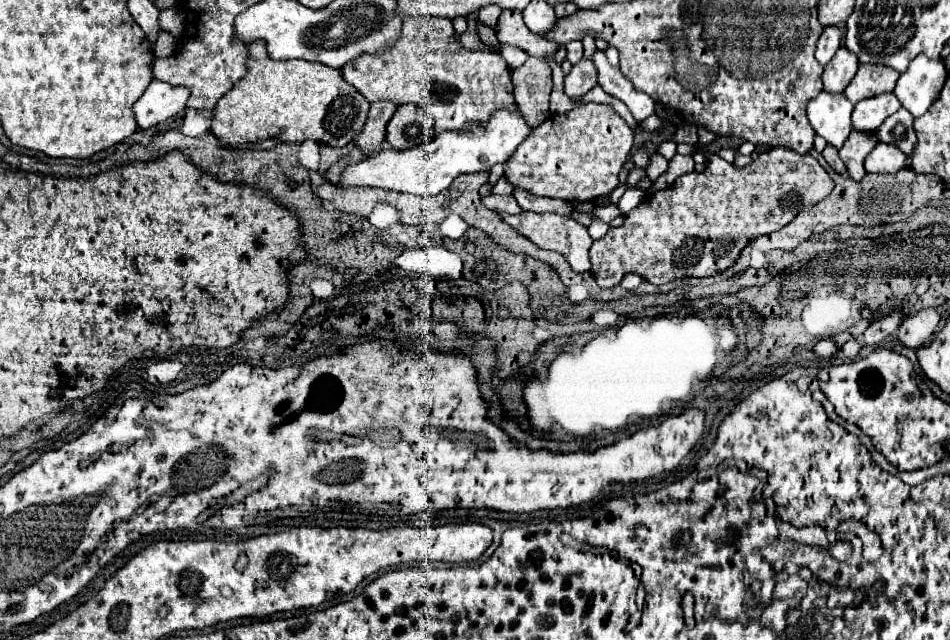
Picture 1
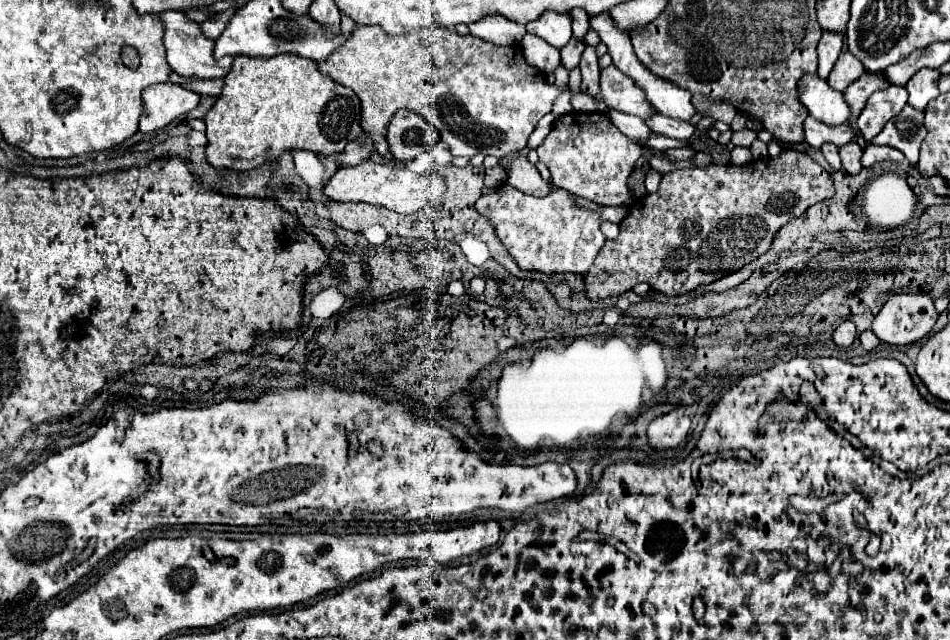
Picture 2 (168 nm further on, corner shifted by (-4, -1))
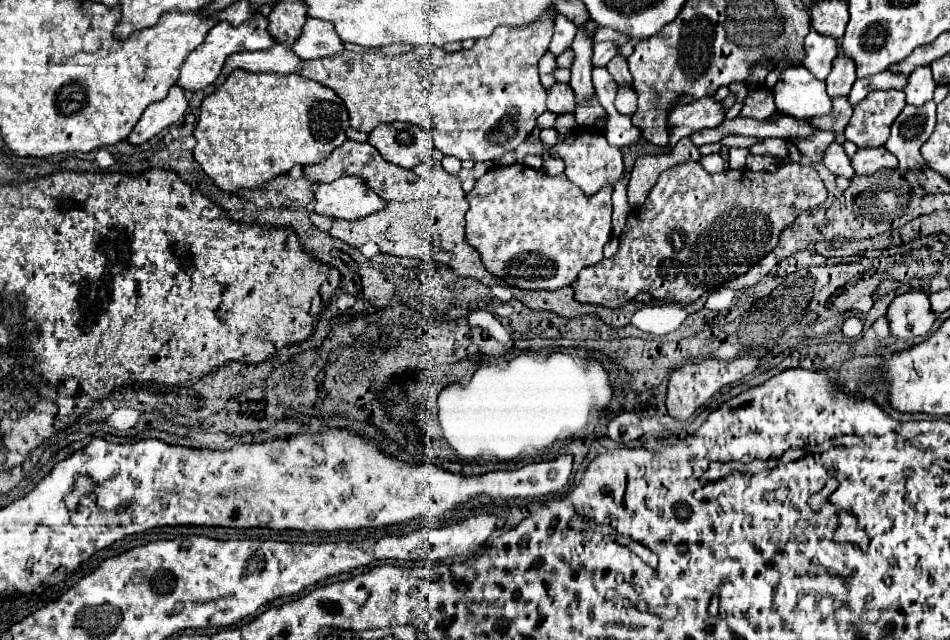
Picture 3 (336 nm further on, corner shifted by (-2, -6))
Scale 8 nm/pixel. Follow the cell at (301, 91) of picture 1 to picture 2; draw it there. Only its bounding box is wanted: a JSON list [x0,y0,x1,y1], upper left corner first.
[204,55,360,171]

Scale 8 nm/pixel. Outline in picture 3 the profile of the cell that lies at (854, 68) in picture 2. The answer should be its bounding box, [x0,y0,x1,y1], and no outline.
[826,56,856,98]

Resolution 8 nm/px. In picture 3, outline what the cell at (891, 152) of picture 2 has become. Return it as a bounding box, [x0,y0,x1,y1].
[852,146,898,174]

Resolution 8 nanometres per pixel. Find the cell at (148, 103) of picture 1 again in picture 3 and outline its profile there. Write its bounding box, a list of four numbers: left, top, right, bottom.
[128,86,190,144]

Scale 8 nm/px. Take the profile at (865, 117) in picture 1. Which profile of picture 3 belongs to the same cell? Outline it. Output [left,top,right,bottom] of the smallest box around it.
[844,90,906,148]

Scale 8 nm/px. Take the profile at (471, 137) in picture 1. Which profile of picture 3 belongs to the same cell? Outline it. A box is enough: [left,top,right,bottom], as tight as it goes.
[314,176,388,220]

